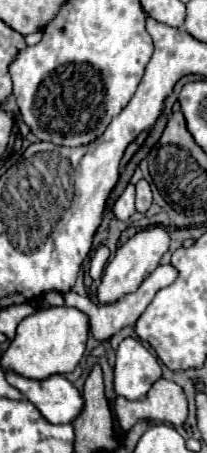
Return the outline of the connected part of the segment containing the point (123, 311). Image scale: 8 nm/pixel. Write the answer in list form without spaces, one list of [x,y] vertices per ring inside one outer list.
[[[161,264],[135,292],[123,296],[121,300],[117,300],[117,302],[113,302],[113,304],[97,306],[97,304],[93,304],[87,296],[79,296],[79,294],[75,294],[75,292],[67,292],[67,294],[65,294],[65,304],[83,310],[83,312],[89,316],[89,320],[91,320],[91,334],[93,334],[93,338],[99,340],[99,342],[105,342],[105,340],[109,340],[113,334],[117,334],[121,328],[135,324],[137,318],[145,312],[145,308],[147,308],[149,302],[153,300],[155,292],[161,290],[161,288],[165,288],[165,286],[169,286],[169,284],[173,284],[175,278],[177,278],[177,270],[175,270],[173,266],[169,266],[169,264],[165,264],[165,266]]]

